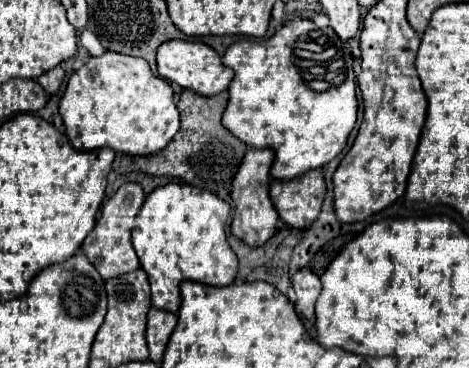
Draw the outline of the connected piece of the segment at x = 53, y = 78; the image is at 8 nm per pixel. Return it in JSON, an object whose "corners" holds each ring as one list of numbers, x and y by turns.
{"corners":[[56,66,56,68,48,70,48,72,44,72,42,76,38,76,40,86,44,86,44,90,46,90,50,96,58,92,62,80,64,80,64,70,62,70,62,66]]}

